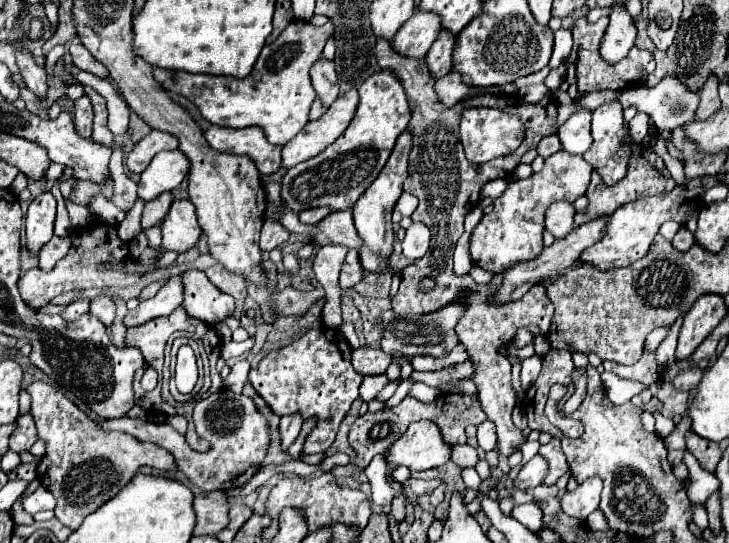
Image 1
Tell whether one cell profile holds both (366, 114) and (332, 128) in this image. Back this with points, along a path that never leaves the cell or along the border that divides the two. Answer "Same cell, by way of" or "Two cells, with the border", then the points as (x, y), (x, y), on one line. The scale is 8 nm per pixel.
Two cells, with the border (287, 171), (317, 156), (344, 133), (357, 110), (357, 103), (359, 102), (357, 89)

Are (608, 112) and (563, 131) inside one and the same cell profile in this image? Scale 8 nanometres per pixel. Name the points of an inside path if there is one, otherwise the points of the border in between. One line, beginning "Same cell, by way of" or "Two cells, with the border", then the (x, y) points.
Two cells, with the border (583, 155), (590, 149), (590, 146), (592, 146), (593, 142), (593, 136), (591, 133), (592, 111)

